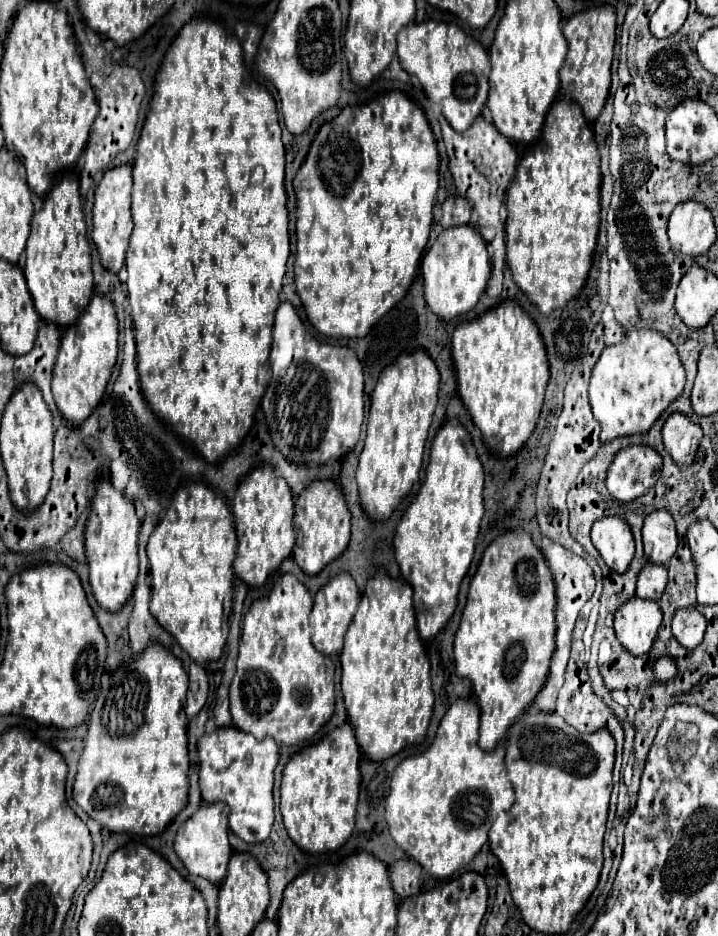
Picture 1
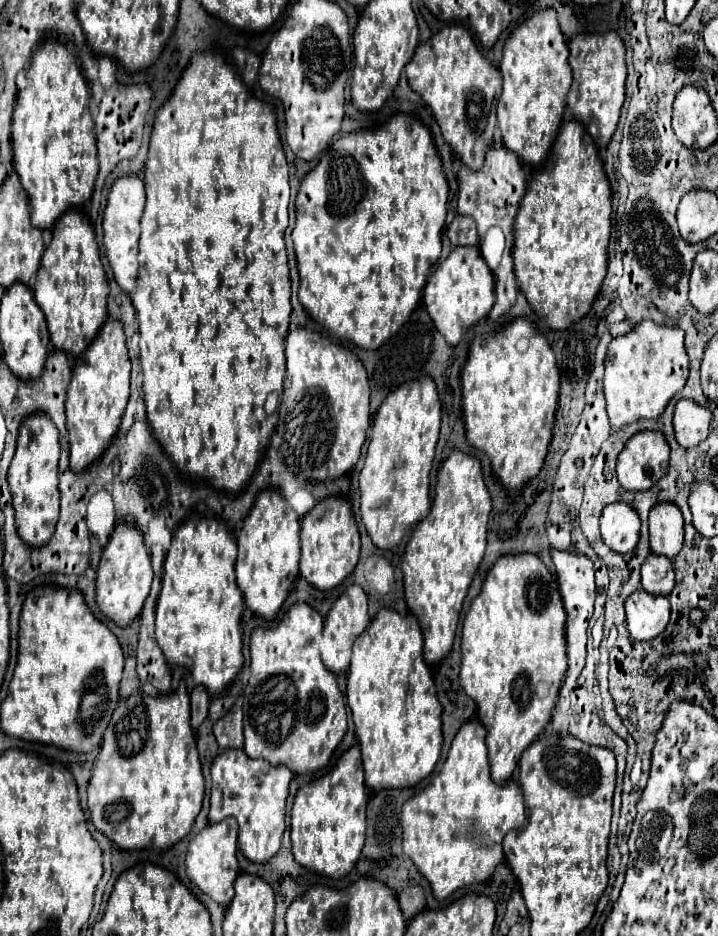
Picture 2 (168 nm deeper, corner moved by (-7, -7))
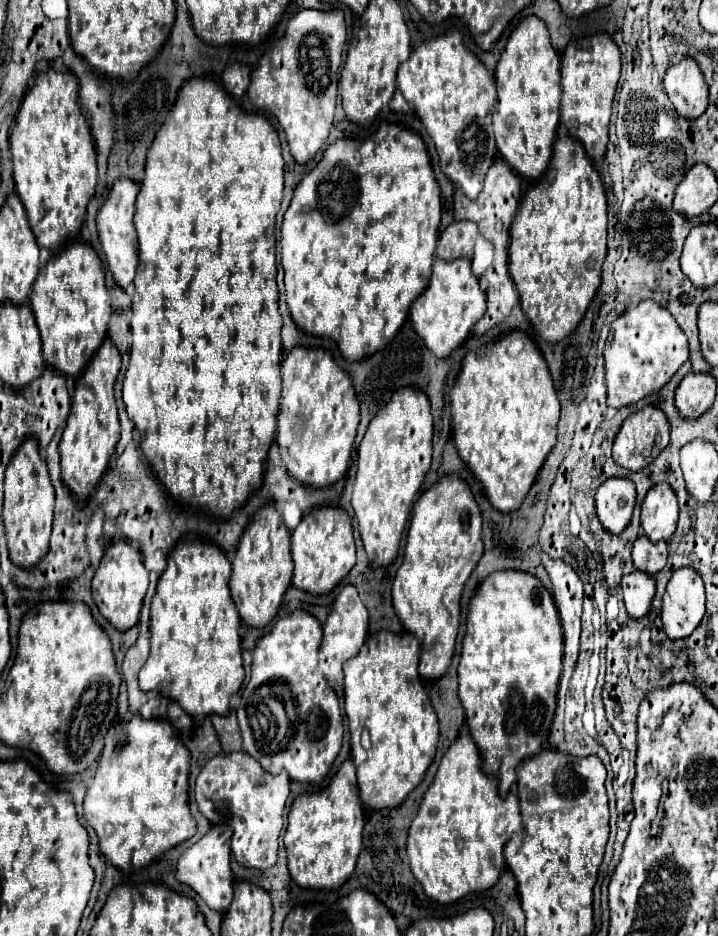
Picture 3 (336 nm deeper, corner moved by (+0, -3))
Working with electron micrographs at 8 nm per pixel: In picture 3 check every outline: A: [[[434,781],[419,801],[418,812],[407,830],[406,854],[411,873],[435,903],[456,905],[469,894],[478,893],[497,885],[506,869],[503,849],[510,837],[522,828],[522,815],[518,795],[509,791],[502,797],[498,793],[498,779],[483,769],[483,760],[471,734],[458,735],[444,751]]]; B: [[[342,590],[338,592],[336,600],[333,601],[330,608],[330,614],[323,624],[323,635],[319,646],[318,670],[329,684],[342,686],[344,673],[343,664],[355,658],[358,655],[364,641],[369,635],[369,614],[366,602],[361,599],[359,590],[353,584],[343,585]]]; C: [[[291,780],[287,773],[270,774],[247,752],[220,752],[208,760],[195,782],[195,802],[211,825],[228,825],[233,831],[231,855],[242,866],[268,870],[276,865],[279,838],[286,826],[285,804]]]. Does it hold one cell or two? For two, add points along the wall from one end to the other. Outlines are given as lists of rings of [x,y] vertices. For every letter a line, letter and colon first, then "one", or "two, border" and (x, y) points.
A: one
B: one
C: one

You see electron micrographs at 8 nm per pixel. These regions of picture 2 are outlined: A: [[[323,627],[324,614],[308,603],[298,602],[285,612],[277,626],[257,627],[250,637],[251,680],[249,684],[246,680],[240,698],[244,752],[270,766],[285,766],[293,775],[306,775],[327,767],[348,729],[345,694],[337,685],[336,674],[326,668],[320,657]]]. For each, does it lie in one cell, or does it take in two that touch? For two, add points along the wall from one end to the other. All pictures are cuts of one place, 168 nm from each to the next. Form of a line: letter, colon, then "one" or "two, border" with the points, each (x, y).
A: one

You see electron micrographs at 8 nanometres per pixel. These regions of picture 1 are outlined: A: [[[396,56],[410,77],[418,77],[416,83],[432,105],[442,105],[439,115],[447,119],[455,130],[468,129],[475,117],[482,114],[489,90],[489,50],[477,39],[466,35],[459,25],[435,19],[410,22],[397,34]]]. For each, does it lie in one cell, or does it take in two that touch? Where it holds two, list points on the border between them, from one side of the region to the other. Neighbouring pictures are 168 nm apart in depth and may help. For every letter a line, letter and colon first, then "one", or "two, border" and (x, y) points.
A: one

